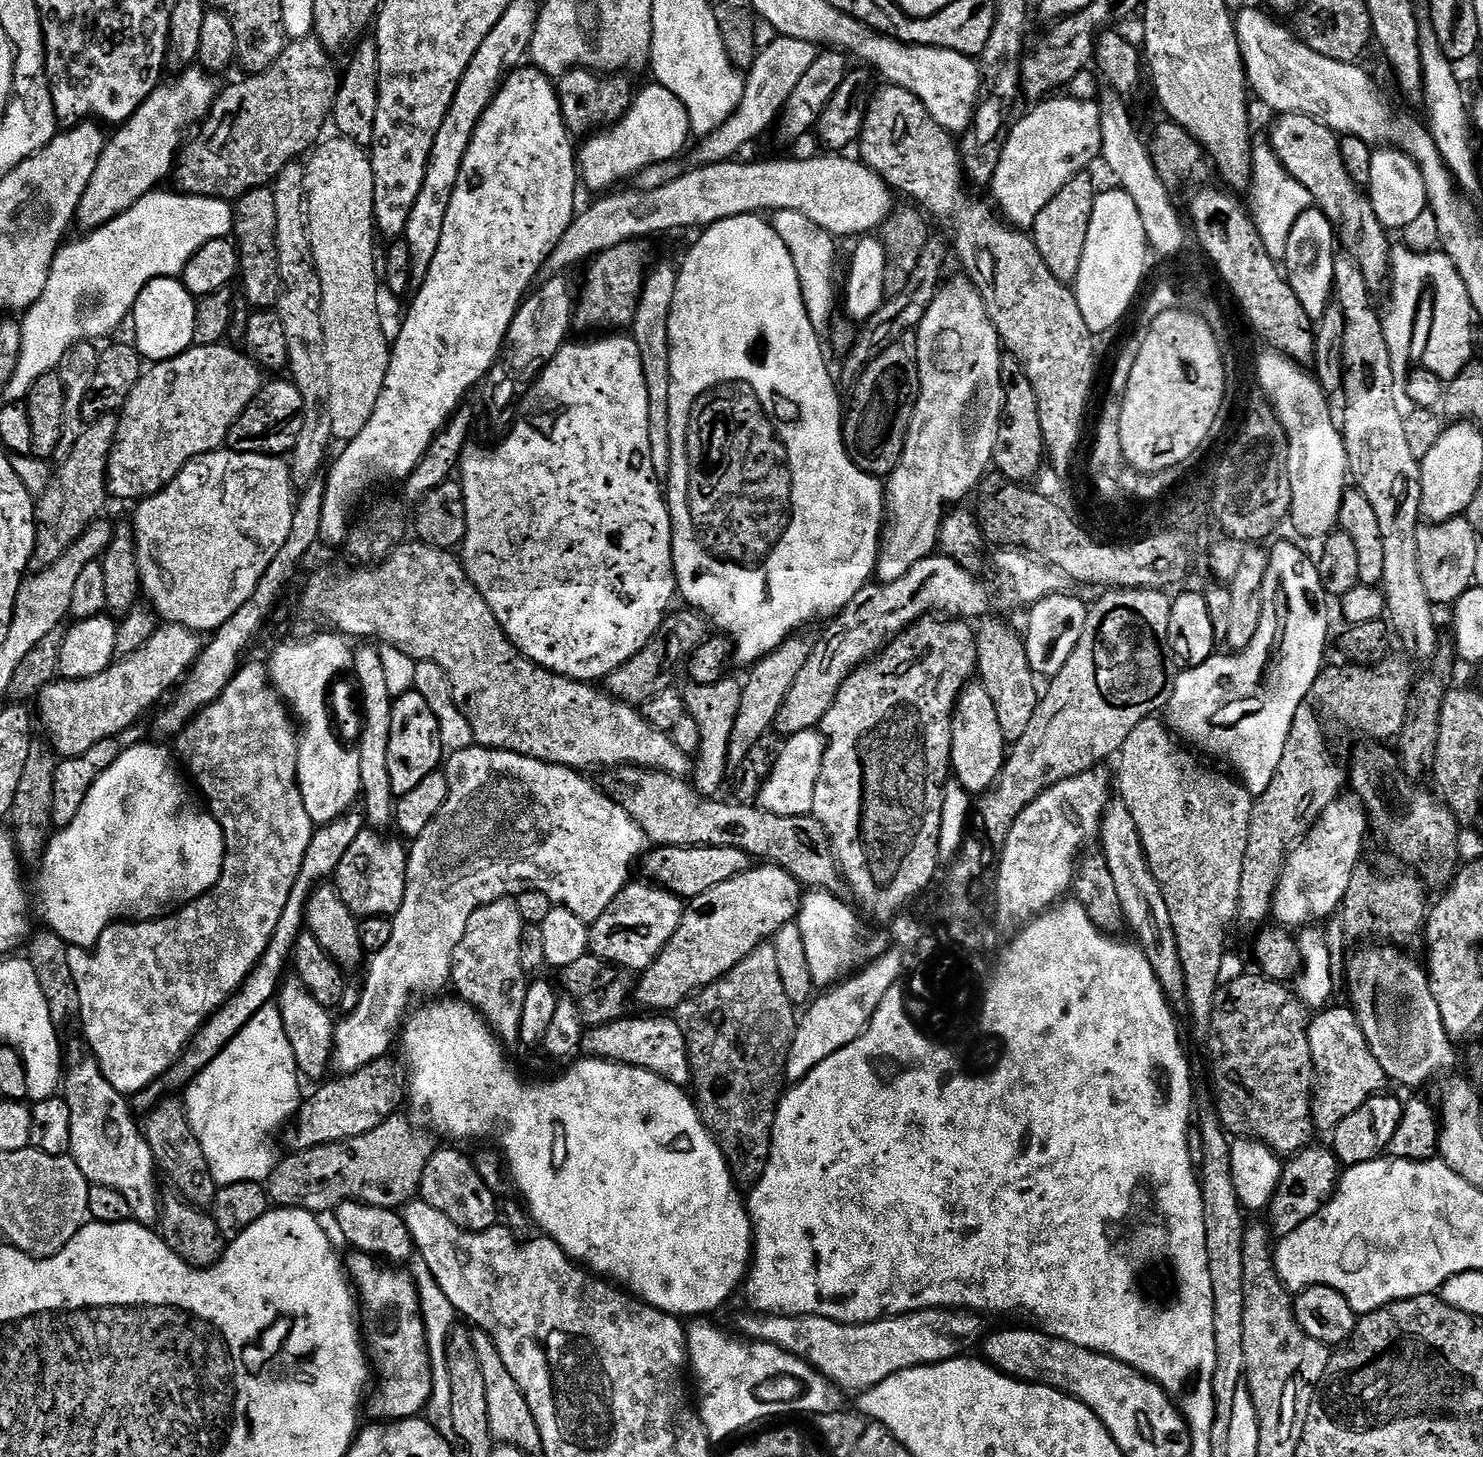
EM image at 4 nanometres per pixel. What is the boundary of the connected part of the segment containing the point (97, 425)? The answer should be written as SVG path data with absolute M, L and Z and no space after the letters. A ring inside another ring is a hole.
M104 414L99 418L101 420L91 421L87 425L73 452L62 460L61 468L53 475L50 490L39 501L34 560L41 569L61 560L84 532L103 517L100 515L110 501L108 460L112 457L120 422L112 414Z

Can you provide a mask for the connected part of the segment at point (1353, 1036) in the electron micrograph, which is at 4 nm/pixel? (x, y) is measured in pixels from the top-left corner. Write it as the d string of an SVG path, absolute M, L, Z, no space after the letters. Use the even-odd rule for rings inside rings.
M1332 1008L1321 1011L1320 1016L1312 1024L1313 1055L1320 1061L1322 1074L1326 1076L1322 1100L1314 1110L1317 1129L1324 1132L1335 1131L1342 1121L1360 1109L1369 1098L1383 1091L1387 1076L1382 1070L1377 1056L1368 1046L1368 1039L1361 1028L1360 1020L1355 1011L1348 1008Z

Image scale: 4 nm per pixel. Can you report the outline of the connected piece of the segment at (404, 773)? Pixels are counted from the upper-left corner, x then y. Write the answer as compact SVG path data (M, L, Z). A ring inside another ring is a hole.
M409 690L395 697L392 738L389 741L390 780L397 797L410 794L422 778L430 778L445 763L446 749L440 737L440 717L433 701L423 691Z

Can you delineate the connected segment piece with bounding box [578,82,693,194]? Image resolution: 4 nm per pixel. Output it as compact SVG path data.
M652 82L633 97L630 111L614 125L596 133L578 152L578 174L587 188L602 194L615 189L619 178L635 177L646 166L676 160L692 138L692 119L683 101Z

